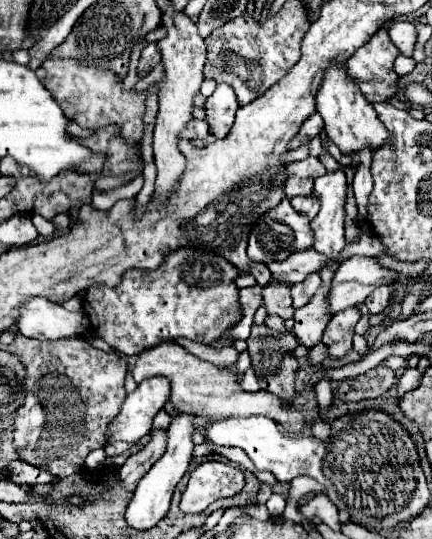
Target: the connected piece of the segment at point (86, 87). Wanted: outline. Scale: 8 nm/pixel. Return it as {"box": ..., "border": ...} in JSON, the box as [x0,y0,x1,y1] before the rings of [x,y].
{"box":[43,57,159,145],"border":[[[49,57],[47,61],[43,61],[43,69],[47,71],[43,85],[47,85],[47,89],[51,89],[53,97],[59,101],[59,105],[63,105],[63,111],[67,113],[67,117],[75,123],[79,123],[81,127],[107,127],[107,125],[117,125],[119,127],[119,135],[131,143],[131,145],[139,145],[145,133],[145,109],[147,109],[147,97],[149,95],[159,95],[159,83],[149,85],[145,91],[137,91],[137,89],[123,89],[123,81],[113,73],[113,71],[105,71],[105,69],[97,69],[97,67],[87,67],[81,65],[75,59],[53,59]]]}

